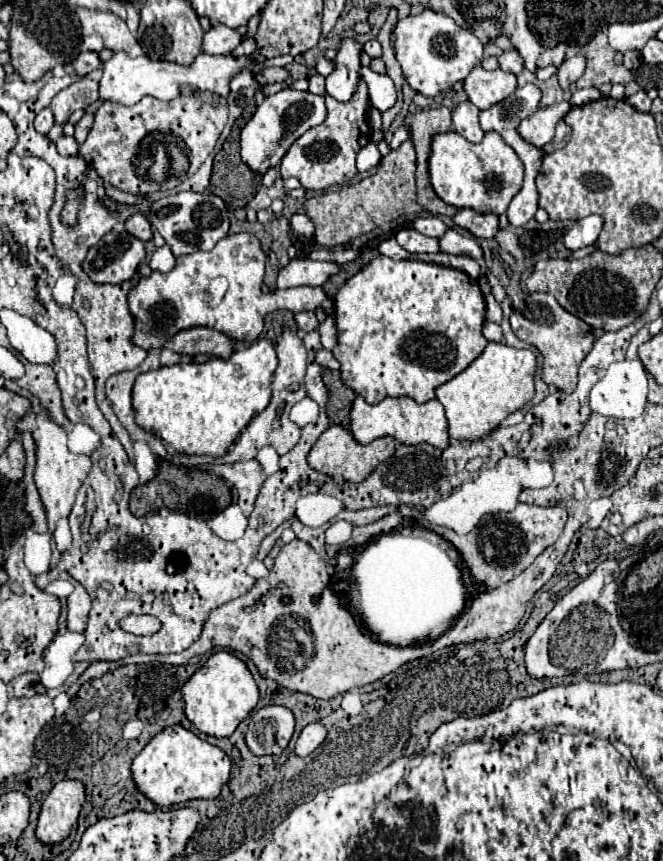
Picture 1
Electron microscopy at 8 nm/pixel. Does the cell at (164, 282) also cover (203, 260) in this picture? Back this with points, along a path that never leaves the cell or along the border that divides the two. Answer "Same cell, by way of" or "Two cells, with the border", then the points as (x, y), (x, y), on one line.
Same cell, by way of (166, 285), (182, 269)

